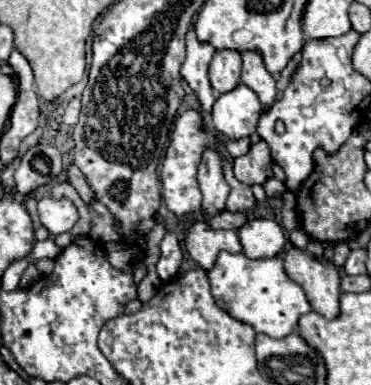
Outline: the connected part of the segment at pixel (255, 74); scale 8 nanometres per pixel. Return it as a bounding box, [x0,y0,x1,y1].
[241,51,277,107]

